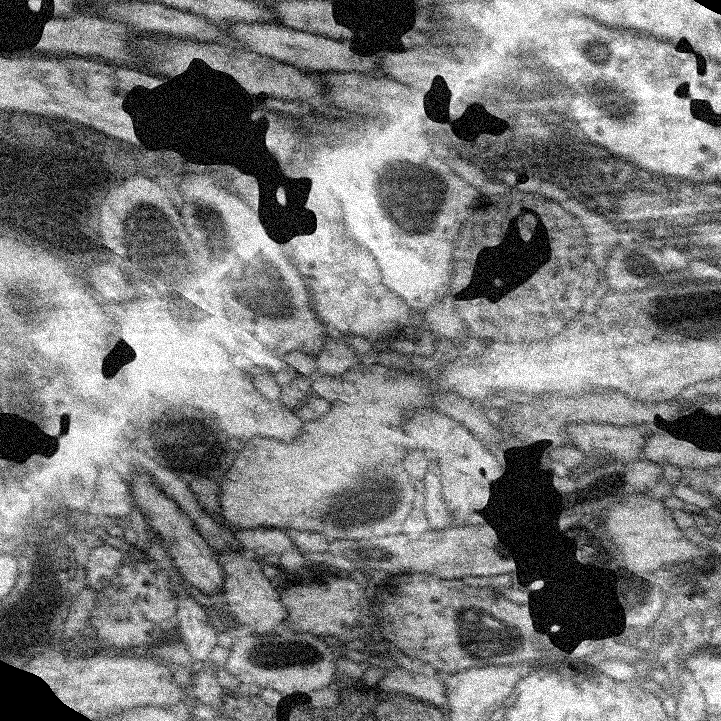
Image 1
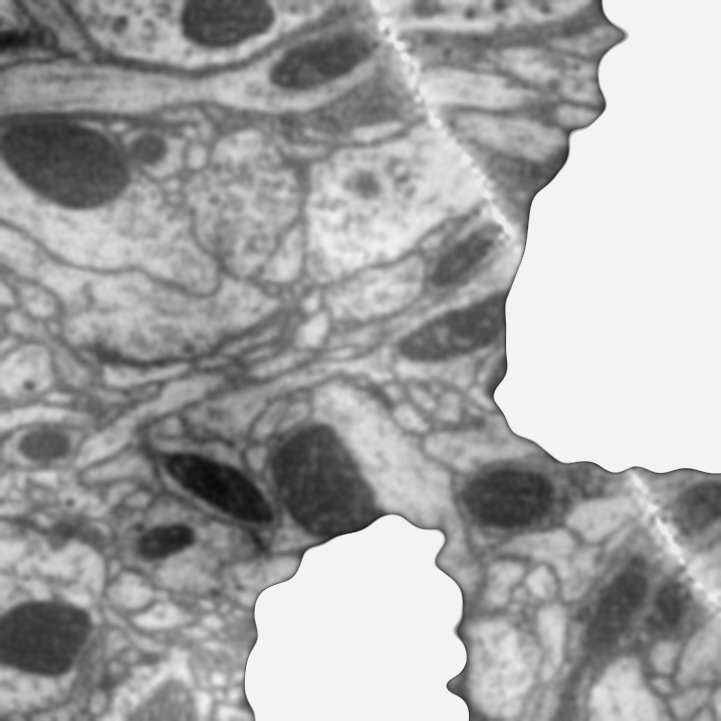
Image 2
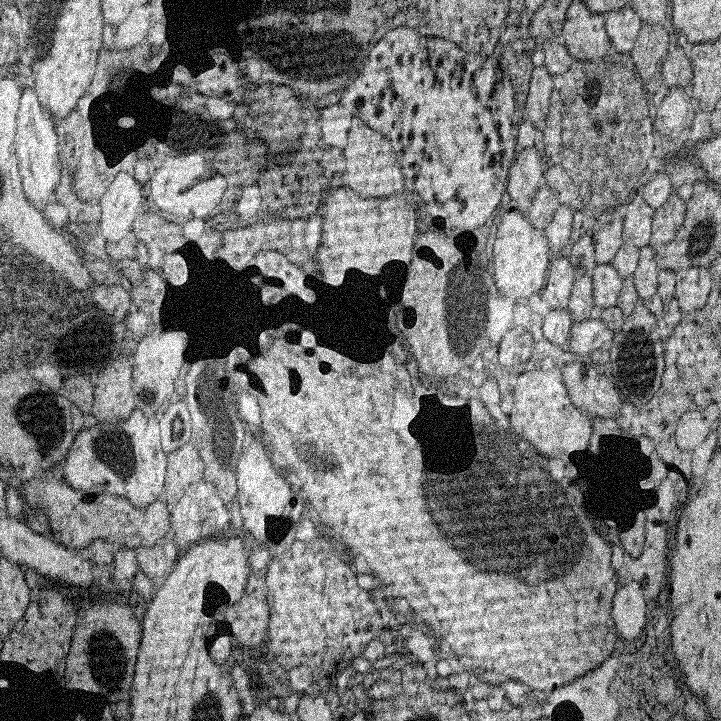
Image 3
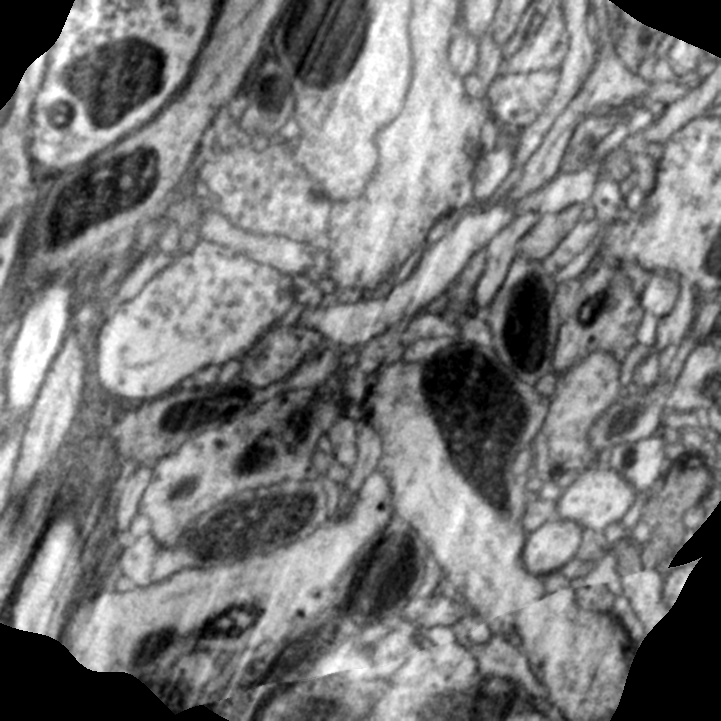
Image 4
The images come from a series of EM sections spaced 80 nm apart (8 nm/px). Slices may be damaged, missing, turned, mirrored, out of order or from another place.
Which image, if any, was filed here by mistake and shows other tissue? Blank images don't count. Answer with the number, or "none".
3

